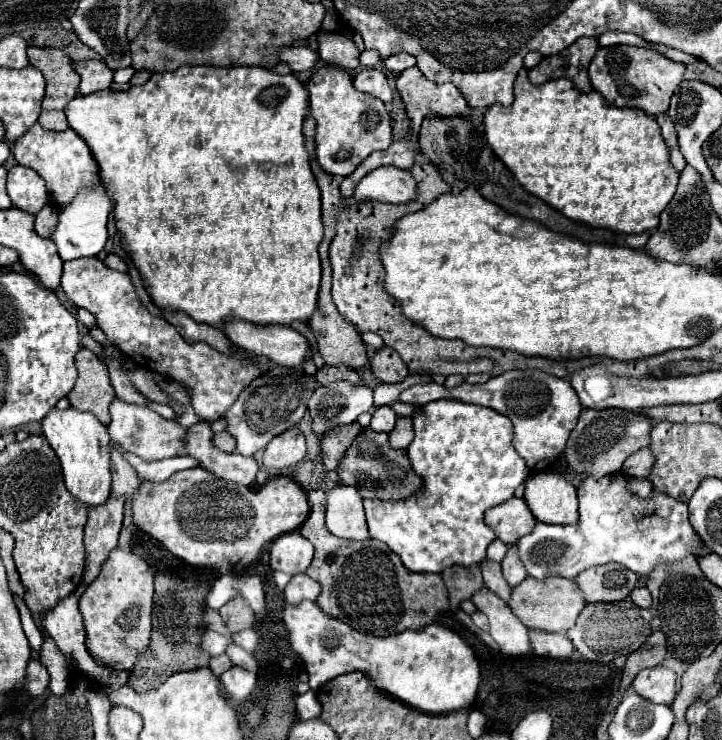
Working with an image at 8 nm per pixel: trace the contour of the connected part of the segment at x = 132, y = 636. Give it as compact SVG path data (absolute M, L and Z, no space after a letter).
M114 549L102 563L100 575L86 587L80 597L80 613L86 625L86 647L92 655L106 661L108 667L130 671L138 653L148 647L150 639L150 609L152 609L152 577L150 565L132 551Z

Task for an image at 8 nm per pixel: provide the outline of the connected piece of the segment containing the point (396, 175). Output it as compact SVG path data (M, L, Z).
M378 167L368 173L356 187L354 197L358 201L372 199L382 203L410 203L418 195L416 179L410 171L398 167Z

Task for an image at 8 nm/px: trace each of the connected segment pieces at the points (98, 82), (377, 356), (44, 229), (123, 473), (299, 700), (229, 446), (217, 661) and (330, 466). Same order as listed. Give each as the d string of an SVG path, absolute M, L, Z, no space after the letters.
M84 59L74 65L74 69L80 75L80 93L90 95L102 89L108 89L112 83L112 71L104 65L104 61L94 61L94 59Z
M382 347L372 355L370 369L376 375L376 379L384 383L398 383L398 381L404 381L404 377L408 375L406 363L390 347Z
M46 205L36 215L36 233L40 237L50 237L50 233L54 233L54 225L58 225L58 211L54 205Z
M114 449L110 455L110 471L112 471L112 495L114 497L132 497L138 489L138 475L134 467L124 459L120 449Z
M312 689L308 693L296 697L296 711L298 711L300 719L314 719L320 715L320 703Z
M226 431L214 435L214 445L216 445L220 451L226 451L226 453L232 453L232 451L234 451L234 439L232 439L230 433L226 433Z
M218 655L218 657L212 657L212 659L210 659L210 665L208 665L208 667L212 669L212 673L220 675L220 673L224 673L226 669L230 669L232 663L230 663L230 659L228 659L226 655Z
M350 423L350 425L338 425L330 429L330 433L322 435L320 449L322 449L322 463L328 471L334 471L338 467L338 461L354 441L354 437L360 433L360 423Z

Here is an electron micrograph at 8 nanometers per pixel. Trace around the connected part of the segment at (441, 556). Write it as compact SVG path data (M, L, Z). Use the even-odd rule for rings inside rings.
M438 399L418 407L412 421L416 435L408 447L408 457L426 485L422 487L422 493L406 497L406 501L366 499L364 509L370 537L386 543L414 573L440 573L450 565L480 563L486 557L488 543L494 539L492 529L484 525L484 511L514 497L516 487L530 477L528 465L512 445L514 425L506 415L500 415L490 407L458 399Z

